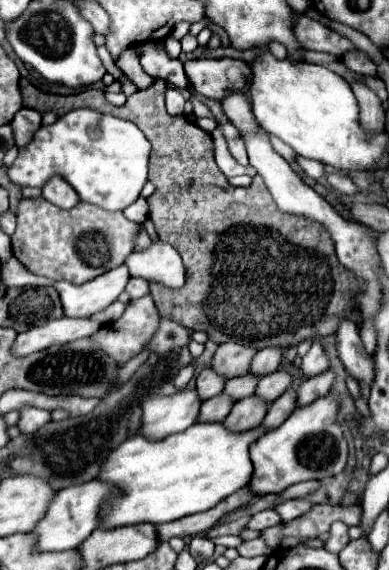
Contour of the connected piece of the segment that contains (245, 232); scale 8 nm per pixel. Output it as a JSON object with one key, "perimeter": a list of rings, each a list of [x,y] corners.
{"perimeter":[[[20,78],[22,104],[26,108],[34,108],[38,112],[54,110],[58,116],[70,112],[72,108],[92,108],[102,114],[112,114],[134,122],[150,140],[152,154],[148,180],[156,186],[156,192],[148,198],[150,218],[154,220],[158,236],[170,242],[180,252],[188,278],[188,282],[180,290],[168,290],[158,282],[150,282],[150,292],[160,316],[172,318],[192,332],[202,330],[216,344],[238,342],[254,346],[258,350],[278,344],[282,348],[288,348],[306,338],[330,336],[334,334],[336,322],[340,318],[350,318],[352,322],[360,324],[356,296],[362,282],[350,270],[344,270],[344,266],[340,266],[332,246],[332,238],[328,238],[324,226],[320,226],[318,222],[308,222],[308,218],[284,214],[282,210],[278,210],[260,176],[254,176],[252,186],[248,188],[232,186],[214,162],[210,134],[200,130],[186,116],[170,116],[166,112],[166,88],[168,84],[164,80],[154,80],[152,86],[138,90],[126,100],[124,106],[116,108],[108,104],[104,92],[96,88],[82,90],[74,96],[58,96],[46,94],[32,86],[26,78]]]}

